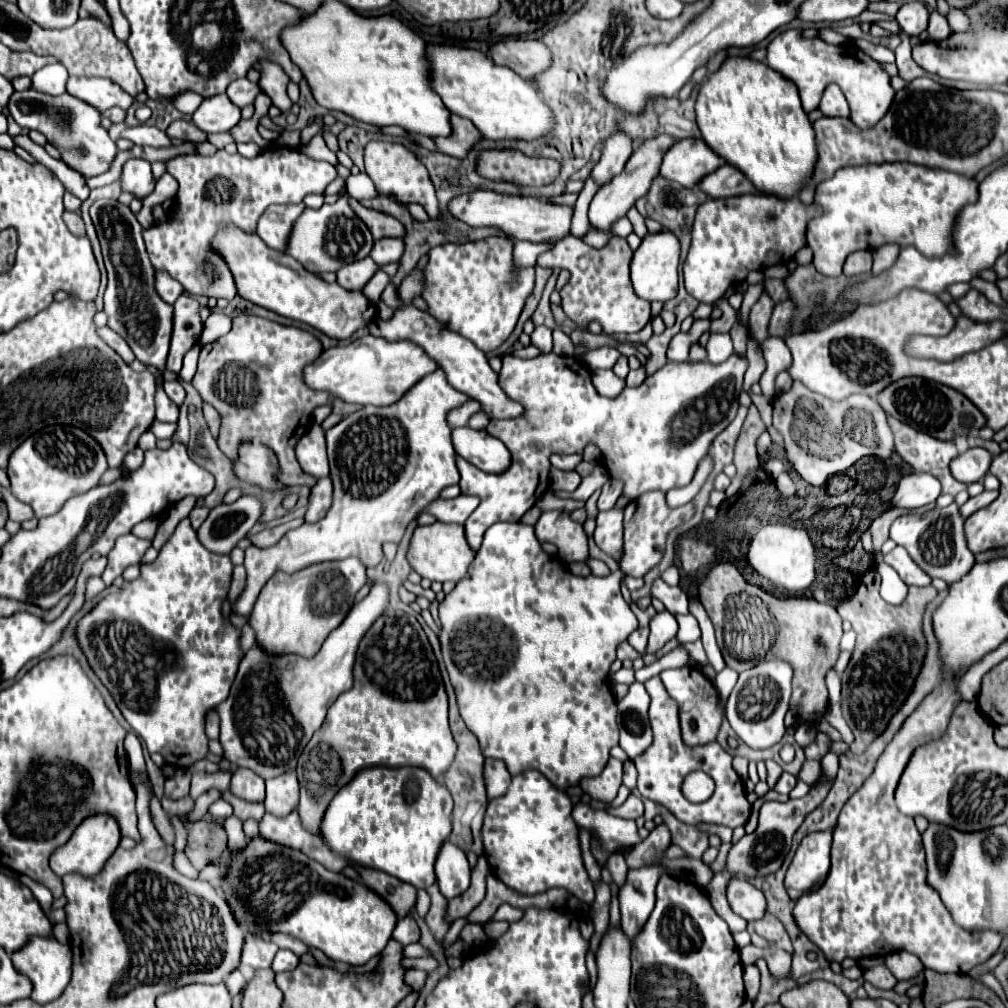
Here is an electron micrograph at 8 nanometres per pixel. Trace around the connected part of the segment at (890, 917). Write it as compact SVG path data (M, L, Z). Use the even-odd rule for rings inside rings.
M960 676L944 678L932 690L932 694L924 698L924 702L916 708L916 712L906 718L900 732L894 736L894 740L886 746L886 750L878 758L878 764L872 776L864 782L860 790L854 792L854 796L844 804L840 812L838 824L834 828L832 868L830 868L828 878L818 890L808 892L796 900L796 906L794 906L796 924L824 952L828 962L842 962L844 958L854 958L854 960L874 958L874 956L886 956L894 950L906 950L906 952L916 954L920 962L924 964L924 968L930 968L936 972L968 974L978 964L988 962L1002 944L1002 938L996 932L966 932L952 922L938 892L926 882L922 836L916 830L914 820L910 816L900 814L894 802L894 790L914 750L918 746L938 740L946 732L948 720L952 718L954 708L960 702L964 702L964 698L958 692L958 682L960 682ZM880 844L888 844L888 856L884 860L882 856L876 854L876 848Z

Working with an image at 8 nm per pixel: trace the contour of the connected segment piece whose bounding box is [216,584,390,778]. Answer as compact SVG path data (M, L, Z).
M376 584L362 602L352 606L344 622L326 638L320 652L312 658L298 654L274 656L260 644L254 644L240 662L230 696L216 708L220 714L224 758L254 770L262 778L274 778L296 768L304 746L322 726L326 710L342 692L352 688L356 648L364 632L376 622L376 616L386 612L388 604L388 584Z

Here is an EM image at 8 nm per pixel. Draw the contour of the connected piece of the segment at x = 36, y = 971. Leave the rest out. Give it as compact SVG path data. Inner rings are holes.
M34 938L34 940L30 940L30 944L26 944L24 950L12 954L12 964L20 974L24 974L32 982L34 990L32 990L30 998L38 1004L48 1004L48 1002L56 1000L70 982L72 950L68 944L60 944L54 938Z

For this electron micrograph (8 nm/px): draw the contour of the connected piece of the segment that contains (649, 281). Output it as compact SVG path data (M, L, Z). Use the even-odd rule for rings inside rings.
M664 230L660 234L648 234L634 252L630 264L632 286L636 296L648 302L672 300L678 294L678 260L680 260L680 244L672 232Z

